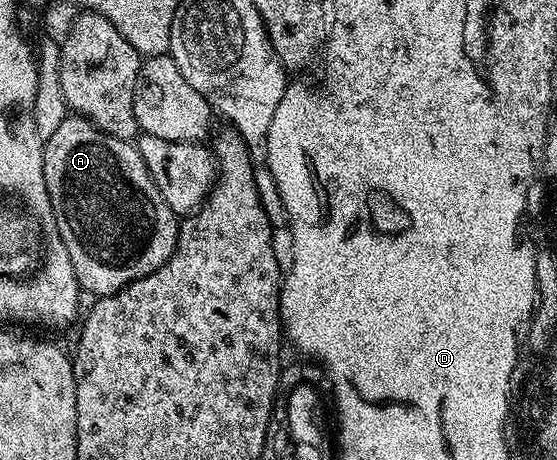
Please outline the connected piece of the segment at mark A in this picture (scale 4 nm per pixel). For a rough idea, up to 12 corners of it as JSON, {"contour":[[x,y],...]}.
{"contour":[[68,115],[44,140],[84,294],[173,255],[180,218],[132,142]]}

